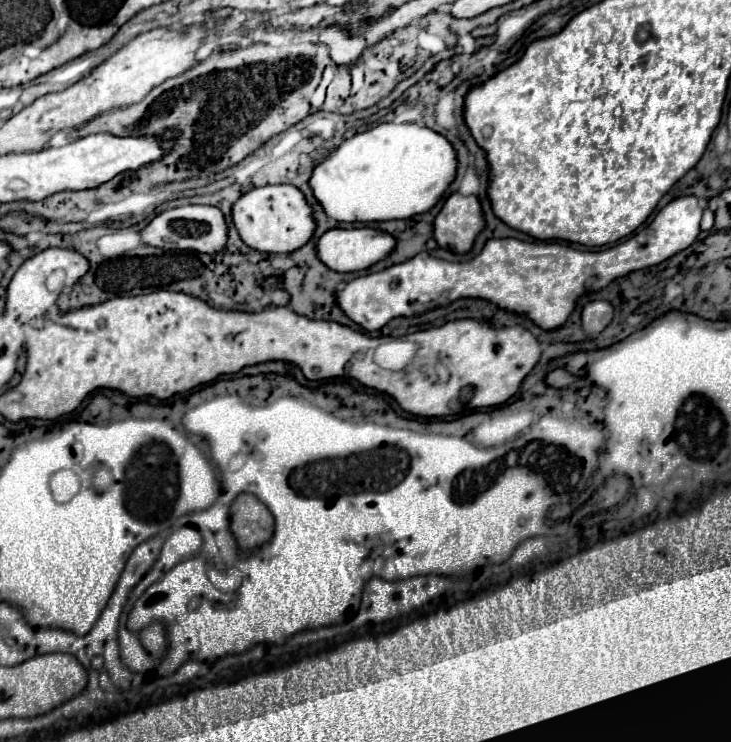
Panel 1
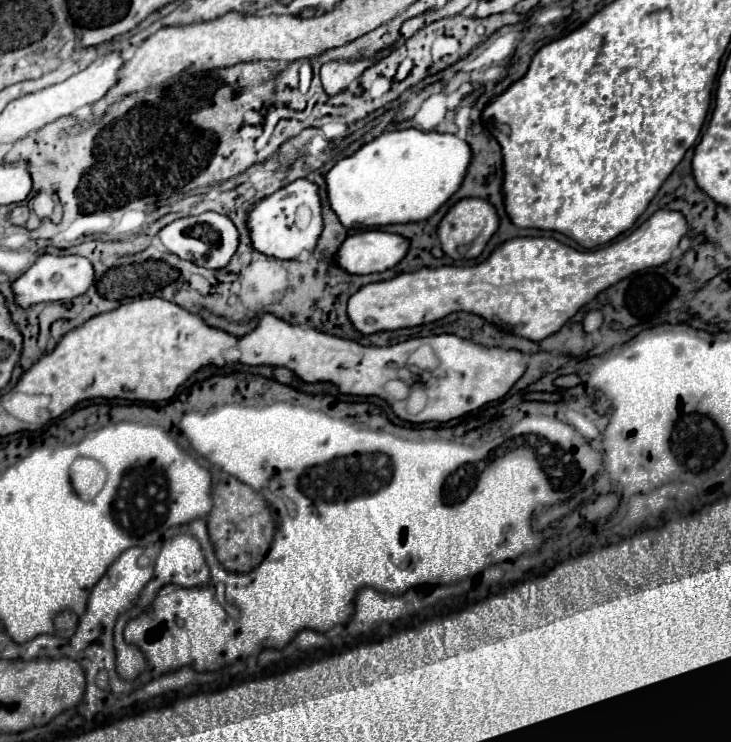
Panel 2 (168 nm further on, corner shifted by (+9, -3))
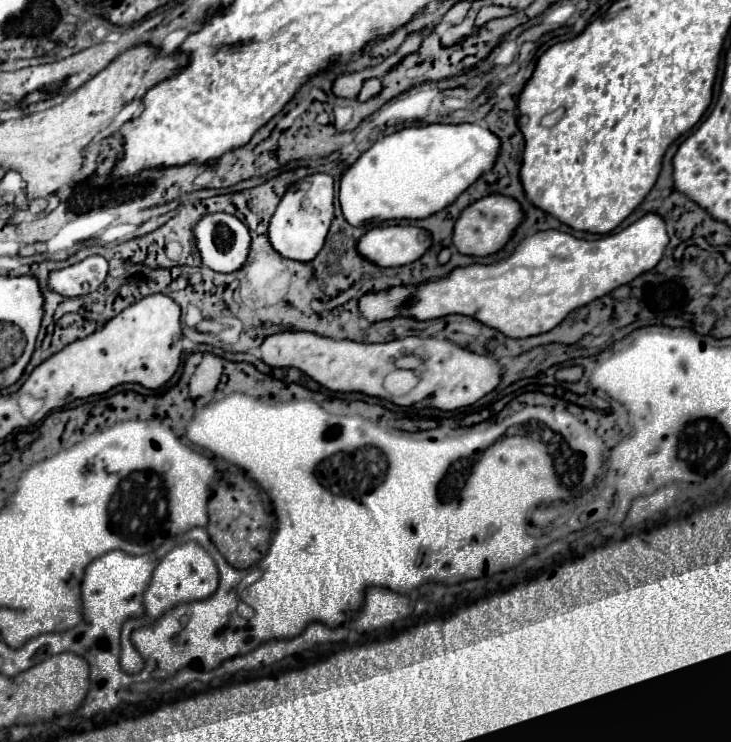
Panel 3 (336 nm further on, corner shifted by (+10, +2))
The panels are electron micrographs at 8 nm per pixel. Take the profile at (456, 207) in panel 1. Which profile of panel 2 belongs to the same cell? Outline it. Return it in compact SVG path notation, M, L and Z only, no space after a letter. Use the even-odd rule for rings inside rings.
M462 198L440 220L436 234L444 254L448 254L454 260L470 260L480 256L480 252L484 250L486 242L496 232L496 228L498 228L498 214L492 204L480 198Z

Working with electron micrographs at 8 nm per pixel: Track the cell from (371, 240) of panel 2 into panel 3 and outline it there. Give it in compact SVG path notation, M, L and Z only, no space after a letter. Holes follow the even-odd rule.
M413 225L377 227L359 241L359 255L381 267L401 267L421 259L431 247L431 233Z

